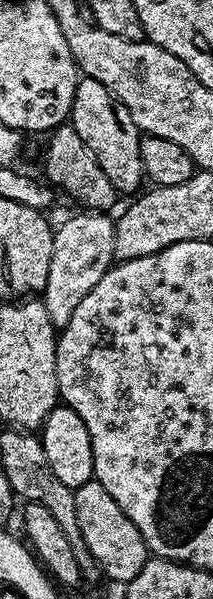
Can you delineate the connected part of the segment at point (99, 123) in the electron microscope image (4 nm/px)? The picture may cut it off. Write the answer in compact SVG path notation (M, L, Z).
M86 78L80 79L77 90L73 94L69 123L73 130L77 130L77 135L84 140L85 146L93 150L97 158L97 166L105 170L105 178L113 182L116 193L135 194L144 187L145 177L139 145L141 133L130 117L129 110L105 85Z

